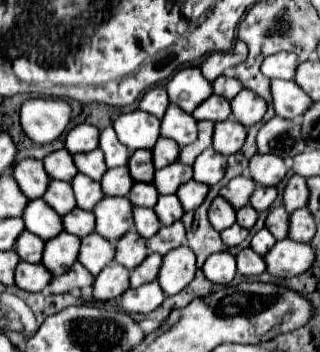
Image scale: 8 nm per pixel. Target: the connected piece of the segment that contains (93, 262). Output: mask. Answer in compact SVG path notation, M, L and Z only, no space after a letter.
M90 233L82 239L78 261L84 263L84 267L88 267L92 275L98 275L114 259L114 253L116 253L114 243L100 237L98 233Z

